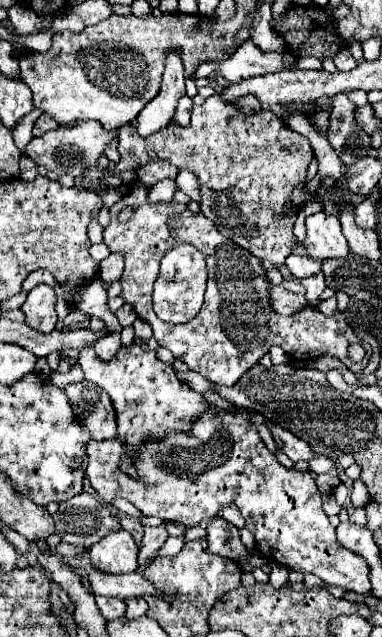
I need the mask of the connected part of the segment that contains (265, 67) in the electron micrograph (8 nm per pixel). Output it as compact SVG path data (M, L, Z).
M247 40L231 54L231 58L223 62L201 63L195 72L195 78L208 77L213 70L218 69L229 82L239 82L251 76L261 76L261 74L283 70L295 60L297 58L291 52L285 52L285 54L269 52L267 54L267 52L261 52L251 40Z

